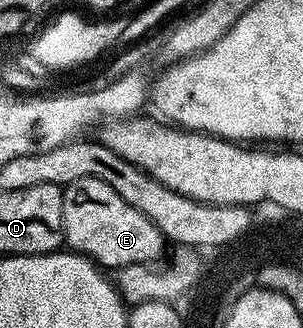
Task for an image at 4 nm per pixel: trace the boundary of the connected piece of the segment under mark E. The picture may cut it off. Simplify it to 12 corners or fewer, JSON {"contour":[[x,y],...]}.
{"contour":[[103,179],[62,188],[64,244],[109,271],[166,252]]}

